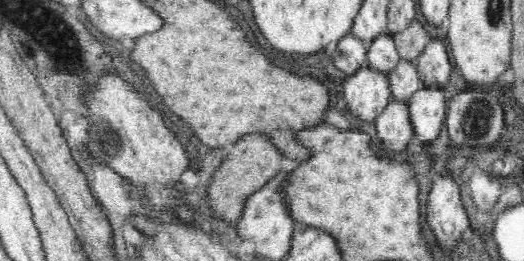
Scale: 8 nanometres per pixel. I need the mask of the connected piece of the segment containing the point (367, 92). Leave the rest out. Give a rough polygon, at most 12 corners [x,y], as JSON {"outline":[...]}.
{"outline":[[363,63],[346,80],[351,112],[375,120],[391,99],[389,74]]}

